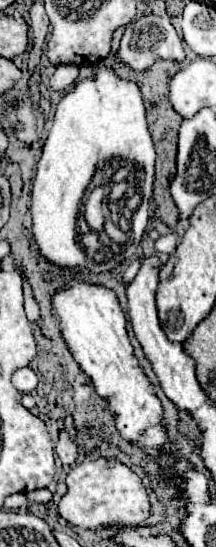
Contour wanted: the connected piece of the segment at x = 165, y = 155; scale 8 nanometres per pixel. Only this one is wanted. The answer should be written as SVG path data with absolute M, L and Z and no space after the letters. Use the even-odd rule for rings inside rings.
M158 60L154 62L148 70L132 70L130 66L122 64L122 62L114 62L114 70L118 72L118 76L122 78L128 78L128 80L134 80L142 94L144 94L144 104L146 104L146 110L148 110L148 128L150 128L150 134L152 134L152 140L154 140L154 146L156 146L156 154L158 154L158 160L156 160L156 182L154 182L154 214L156 218L160 218L166 226L174 228L176 222L178 222L178 206L174 206L174 200L170 198L170 180L174 178L174 170L176 170L176 146L178 146L178 126L182 122L182 116L172 108L170 100L168 100L168 84L172 80L172 76L180 70L180 64L174 62L174 60Z

